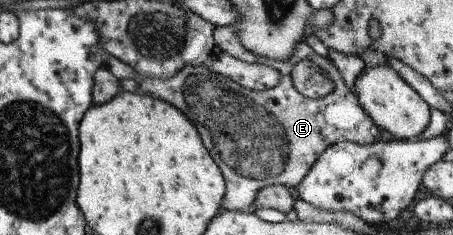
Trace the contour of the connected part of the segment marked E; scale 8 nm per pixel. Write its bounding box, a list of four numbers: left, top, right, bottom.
[137,25,379,211]

